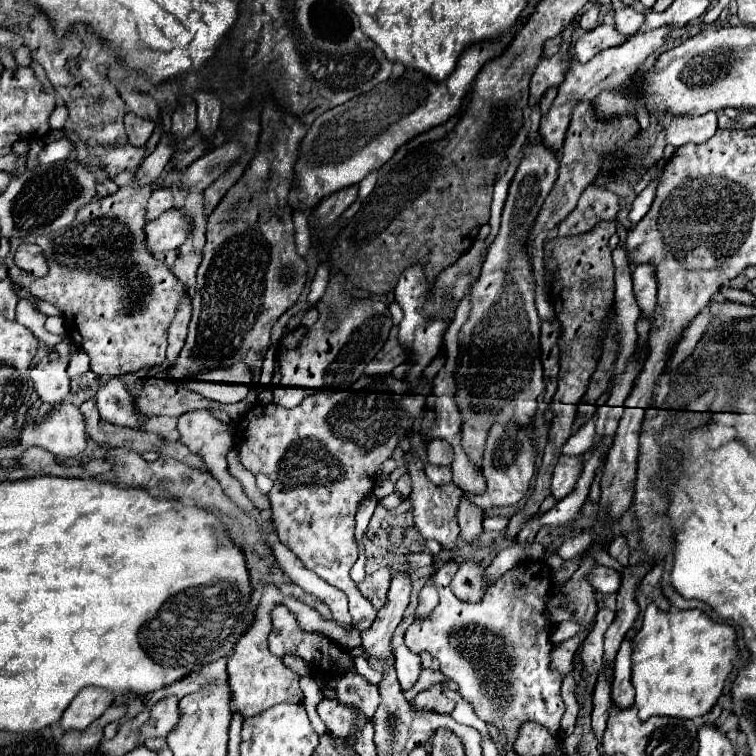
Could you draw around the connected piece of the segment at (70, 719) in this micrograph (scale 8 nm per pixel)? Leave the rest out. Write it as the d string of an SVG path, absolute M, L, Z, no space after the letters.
M87 687L71 701L71 705L65 709L59 725L63 731L69 729L87 729L95 719L99 719L107 707L113 703L113 695L105 689Z

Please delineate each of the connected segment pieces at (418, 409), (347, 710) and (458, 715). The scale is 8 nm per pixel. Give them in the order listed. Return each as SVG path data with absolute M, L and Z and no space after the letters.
M375 375L375 377L361 377L359 387L353 391L337 391L337 393L317 391L305 397L303 403L295 409L287 409L277 403L255 405L239 419L237 451L243 467L249 469L253 475L263 473L273 481L273 489L269 491L269 501L271 501L271 519L279 535L279 541L285 547L289 547L309 571L313 571L329 585L341 589L347 595L349 613L353 617L353 625L357 625L359 631L373 624L377 611L359 593L357 585L349 577L349 571L357 561L357 545L353 539L355 513L361 501L367 497L367 493L371 493L375 487L377 467L383 461L391 459L401 437L405 437L405 433L413 429L413 423L419 419L419 415L425 409L425 397L431 393L433 393L433 383L425 381L423 377L419 377L417 387L411 387L405 379L395 379L393 375Z
M323 699L317 705L317 713L335 737L345 737L349 731L353 730L357 720L355 709L343 705L339 701L333 701L333 699Z
M444 688L443 694L457 703L455 709L450 714L457 723L472 726L482 737L490 736L487 724L475 715L472 706L465 702L457 692Z

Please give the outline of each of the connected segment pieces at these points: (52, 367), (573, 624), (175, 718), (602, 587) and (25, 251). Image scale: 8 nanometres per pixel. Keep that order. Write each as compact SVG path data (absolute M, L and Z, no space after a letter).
M47 357L31 369L31 379L35 385L35 391L43 403L59 405L69 393L69 375L67 375L67 363L69 359L57 357L55 361L49 361Z
M571 619L571 621L563 621L563 623L557 625L554 640L558 643L566 641L575 636L575 633L579 633L579 629L581 629L579 621L575 621L575 619Z
M167 697L151 707L151 719L141 727L141 743L149 737L165 737L179 723L179 697Z
M597 565L595 571L591 571L591 585L593 585L599 593L605 593L605 595L617 593L619 583L621 583L621 575L619 575L619 571L615 571L615 569Z
M21 245L15 253L15 263L37 277L43 277L47 273L47 261L37 245Z

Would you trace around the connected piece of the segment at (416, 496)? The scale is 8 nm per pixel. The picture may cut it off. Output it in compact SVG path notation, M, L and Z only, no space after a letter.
M409 457L409 475L411 475L411 501L413 501L413 515L415 515L415 525L419 529L419 533L427 539L427 541L439 541L443 551L447 551L449 555L455 553L455 543L460 533L457 522L457 503L461 497L461 489L451 483L451 485L433 485L431 481L427 481L421 463L415 461L413 457Z

